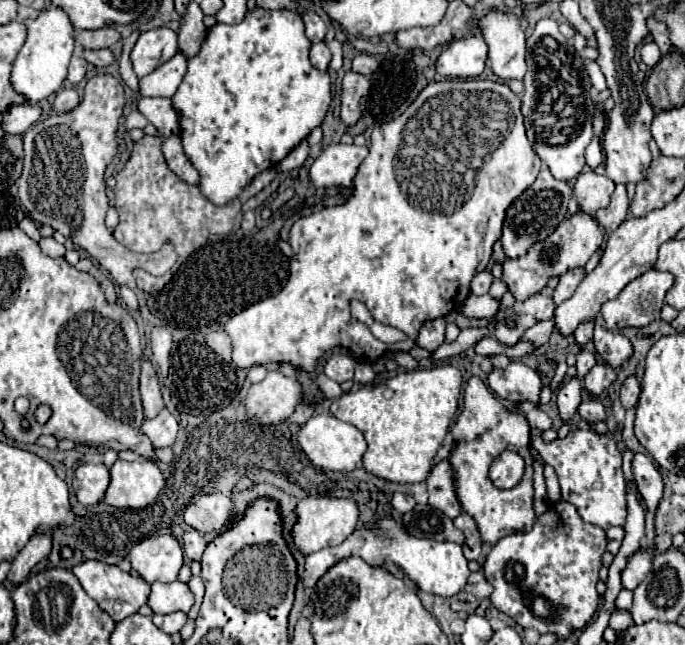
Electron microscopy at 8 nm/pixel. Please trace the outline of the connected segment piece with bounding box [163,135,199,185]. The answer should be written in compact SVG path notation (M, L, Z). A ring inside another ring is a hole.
M171 135L171 139L163 141L163 155L169 165L169 169L185 183L197 185L199 183L199 173L191 165L191 161L183 155L183 147L179 143L179 135Z

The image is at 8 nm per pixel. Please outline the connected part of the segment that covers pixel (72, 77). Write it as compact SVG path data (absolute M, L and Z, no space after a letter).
M73 55L71 63L69 63L69 75L67 75L67 79L73 85L77 85L85 77L85 73L87 73L87 61L83 57L79 57L79 55Z

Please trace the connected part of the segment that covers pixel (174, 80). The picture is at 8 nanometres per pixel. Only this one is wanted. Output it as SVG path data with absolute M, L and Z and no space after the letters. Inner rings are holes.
M177 53L173 59L157 67L147 77L139 79L141 97L171 97L175 95L183 75L187 71L187 59L183 53Z

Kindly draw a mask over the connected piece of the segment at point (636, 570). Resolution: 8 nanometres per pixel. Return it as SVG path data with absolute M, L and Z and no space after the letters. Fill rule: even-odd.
M639 549L627 563L623 575L621 575L621 583L623 583L623 589L629 589L633 591L643 579L645 575L649 573L651 569L651 555L647 555L645 549Z

